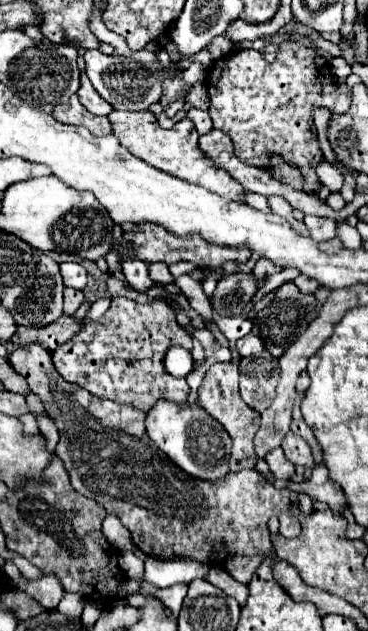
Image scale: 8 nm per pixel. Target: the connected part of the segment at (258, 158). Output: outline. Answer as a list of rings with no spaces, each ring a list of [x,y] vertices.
[[[299,42],[281,46],[271,64],[259,50],[239,50],[215,60],[207,74],[207,92],[213,126],[229,134],[239,160],[265,168],[269,154],[281,154],[287,162],[301,168],[307,192],[319,190],[319,178],[311,164],[321,162],[323,154],[317,136],[309,132],[311,110],[325,106],[341,114],[351,104],[351,90],[345,86],[345,80],[333,78],[323,56]]]

